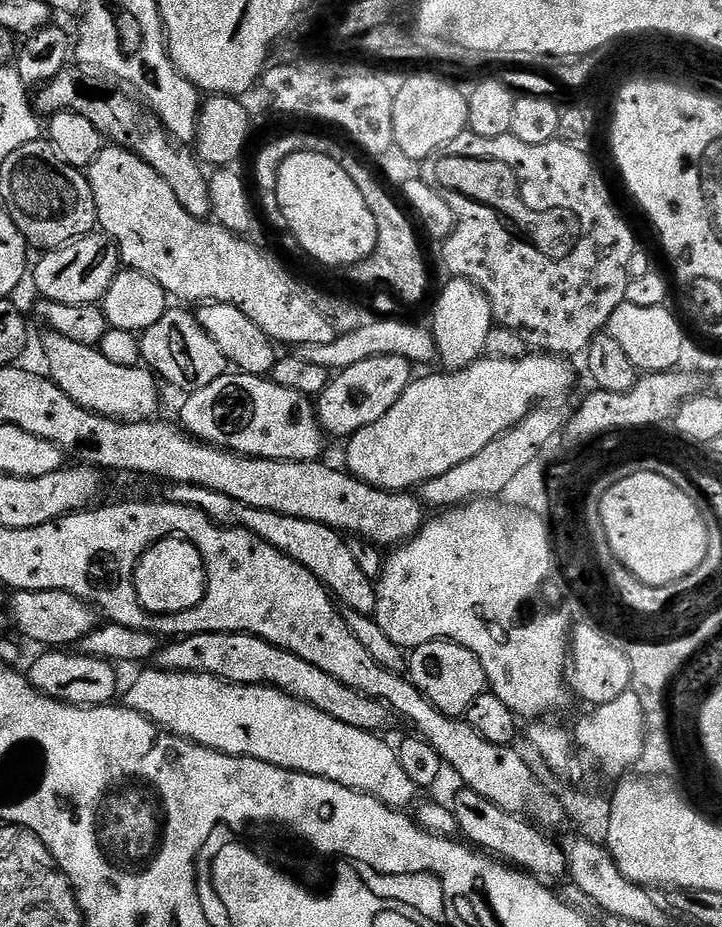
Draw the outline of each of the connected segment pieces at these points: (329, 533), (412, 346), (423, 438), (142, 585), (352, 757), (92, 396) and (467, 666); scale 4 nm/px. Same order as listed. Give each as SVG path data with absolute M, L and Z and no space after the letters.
M236 506L233 509L231 520L233 525L248 529L258 538L270 542L270 546L274 546L280 552L288 553L291 560L310 570L314 578L323 582L329 593L345 609L360 612L363 616L372 616L375 613L376 584L362 572L357 562L354 562L353 555L347 550L345 537L336 529L327 528L318 522L283 516L277 512L263 512L257 508Z
M373 319L371 323L362 325L353 332L337 335L334 342L329 344L306 344L299 349L298 355L302 362L313 363L339 374L345 368L354 366L354 362L368 360L372 356L401 356L410 362L417 362L424 356L424 351L429 351L430 336L416 324L403 324L400 320Z
M527 354L520 360L481 358L474 361L469 368L444 370L441 371L441 376L424 376L421 380L420 377L413 379L408 389L402 394L402 398L398 398L398 402L394 402L394 406L390 406L390 410L386 410L386 414L382 414L382 418L378 418L378 422L370 422L370 426L358 430L347 441L347 471L359 480L366 481L372 488L382 488L385 492L412 490L430 478L438 478L438 474L446 474L446 470L454 470L454 466L462 466L462 462L474 458L474 454L479 454L485 446L490 446L490 442L494 442L494 438L498 438L503 432L509 432L516 425L521 424L528 417L528 413L539 405L536 404L539 400L552 400L555 396L562 395L572 384L572 372L568 369L568 364L567 359L551 354Z
M168 532L168 536L160 536L160 540L150 546L150 550L142 550L138 558L138 567L134 570L134 594L140 599L140 606L155 616L182 614L182 610L194 610L203 599L208 597L211 587L208 559L199 549L191 536L181 532Z
M151 671L142 673L129 686L128 700L126 700L127 707L132 708L135 712L140 712L145 719L151 720L153 724L173 736L181 736L184 740L190 740L192 743L200 744L204 748L213 748L216 752L225 752L227 756L249 756L250 758L258 758L262 762L270 762L279 768L288 768L292 772L305 772L311 776L321 776L330 782L338 782L342 786L352 788L356 792L365 792L367 796L373 796L375 800L381 800L388 808L407 809L407 804L418 795L416 784L410 782L410 778L406 778L406 770L402 770L402 766L398 762L396 750L389 747L385 739L379 738L375 732L358 730L358 726L346 726L346 722L338 722L338 718L330 718L330 714L322 714L322 710L318 710L301 700L296 700L294 697L286 695L285 692L279 692L276 688L269 688L262 684L229 684L227 680L219 680L216 676L202 674L201 672Z
M47 333L44 340L44 360L48 363L47 375L78 406L96 412L99 416L110 416L121 422L144 422L156 412L160 396L156 393L158 380L147 367L114 366L101 354L99 347L82 346L82 342L70 342L62 334Z
M435 640L411 649L407 675L412 685L438 711L453 718L467 717L474 698L481 696L488 688L488 679L480 659L453 640Z

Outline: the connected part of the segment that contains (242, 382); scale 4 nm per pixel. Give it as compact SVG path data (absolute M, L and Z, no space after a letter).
M239 370L219 376L210 386L191 393L180 408L183 431L205 444L235 452L237 456L251 456L254 460L320 460L322 430L313 401L300 392L278 386L270 378L251 376Z

